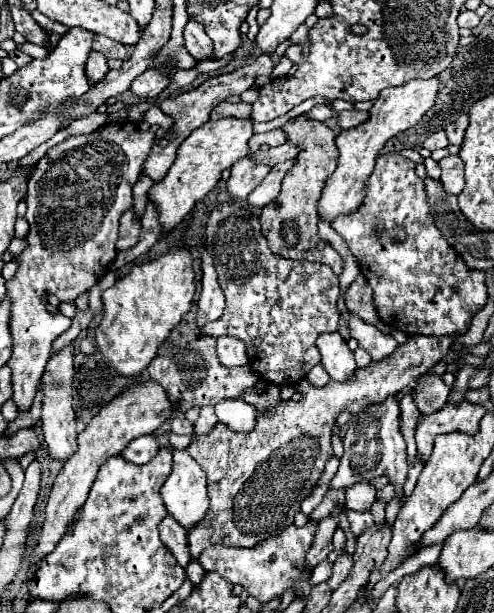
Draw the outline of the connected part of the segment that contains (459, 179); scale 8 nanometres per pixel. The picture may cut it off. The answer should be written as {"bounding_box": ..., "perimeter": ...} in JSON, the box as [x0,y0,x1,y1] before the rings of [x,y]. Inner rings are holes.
{"bounding_box":[437,156,465,194],"perimeter":[[[447,156],[443,160],[437,162],[439,168],[441,168],[441,182],[445,184],[445,190],[449,194],[459,194],[465,186],[465,180],[463,180],[463,160],[459,156]]]}

